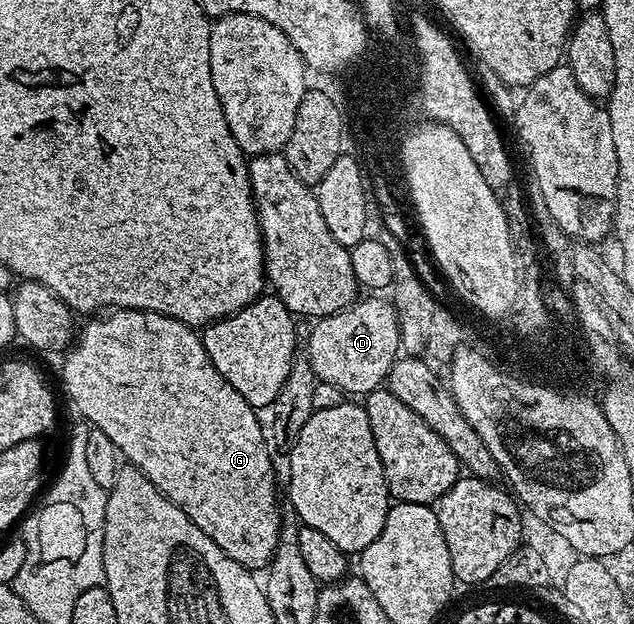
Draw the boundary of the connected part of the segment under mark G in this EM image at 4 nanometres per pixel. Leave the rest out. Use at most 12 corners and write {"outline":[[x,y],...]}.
{"outline":[[111,309],[63,389],[229,559],[281,508],[256,409],[202,336]]}

